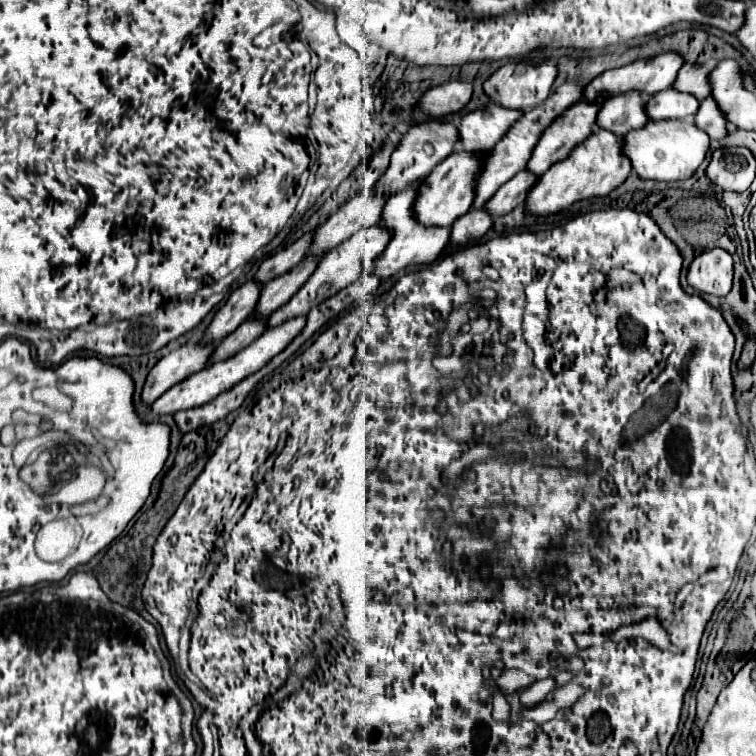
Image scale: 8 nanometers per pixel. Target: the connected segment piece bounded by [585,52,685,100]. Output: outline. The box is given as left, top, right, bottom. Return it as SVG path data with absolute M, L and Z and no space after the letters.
M665 52L665 54L659 54L655 58L645 58L645 60L637 60L633 64L627 64L627 66L621 66L621 68L613 68L613 70L607 70L603 72L601 76L597 76L587 88L585 88L585 98L587 100L593 100L597 96L617 96L617 94L625 94L629 90L639 90L643 92L645 96L653 96L655 92L661 92L665 88L671 88L677 80L677 74L681 70L681 66L685 64L683 56L679 52Z

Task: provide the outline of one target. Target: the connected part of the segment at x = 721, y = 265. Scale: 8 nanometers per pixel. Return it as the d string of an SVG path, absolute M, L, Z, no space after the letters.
M713 248L703 254L699 254L689 268L687 282L697 292L713 294L713 296L725 296L731 290L733 280L733 260L727 250Z

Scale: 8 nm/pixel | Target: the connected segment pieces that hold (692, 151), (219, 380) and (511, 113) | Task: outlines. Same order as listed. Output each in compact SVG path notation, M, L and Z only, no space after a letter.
M665 120L665 122L649 122L639 130L631 130L625 136L625 154L633 162L633 170L643 180L687 180L695 174L695 170L703 164L709 154L709 136L691 120Z
M297 316L297 318L291 318L291 320L285 320L283 324L267 330L261 338L253 340L247 348L243 348L241 352L237 352L235 356L227 358L227 360L221 360L221 362L213 362L211 366L207 366L205 370L185 378L185 382L179 382L177 386L169 388L165 394L161 394L153 404L153 412L155 414L175 414L177 410L185 410L185 408L195 408L195 406L203 406L207 404L209 400L213 400L215 396L219 396L221 392L229 390L231 386L235 386L239 380L247 378L249 374L257 372L259 368L263 368L275 354L279 354L305 326L305 316Z
M489 102L485 108L469 112L463 116L459 130L461 130L461 142L467 150L491 150L521 118L521 110L509 110L495 102Z

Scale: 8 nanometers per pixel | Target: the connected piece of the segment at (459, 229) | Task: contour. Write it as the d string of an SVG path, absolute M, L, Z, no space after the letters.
M473 208L469 214L463 214L451 226L451 244L463 246L479 240L493 228L493 216L485 208Z

